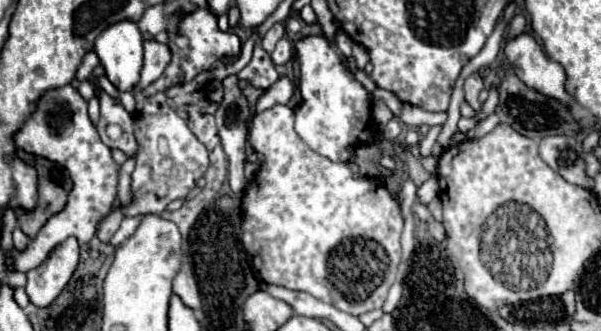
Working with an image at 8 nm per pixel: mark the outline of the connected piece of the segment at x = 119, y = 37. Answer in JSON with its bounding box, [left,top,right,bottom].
[94,22,142,92]

